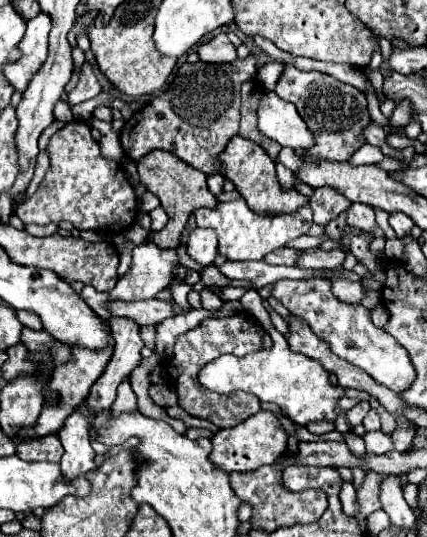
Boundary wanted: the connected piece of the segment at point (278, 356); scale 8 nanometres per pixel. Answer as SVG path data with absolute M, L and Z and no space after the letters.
M249 289L240 299L245 311L257 318L263 328L268 331L273 338L273 346L267 350L257 350L247 356L235 356L235 354L223 354L209 362L205 368L201 368L201 386L217 392L217 394L233 394L237 390L255 394L261 402L273 402L277 404L289 420L295 424L309 424L313 420L335 420L339 410L337 410L337 400L343 396L341 386L331 386L329 384L329 372L315 360L297 354L289 348L289 342L283 334L275 330L269 313L263 306L263 299L257 290Z

